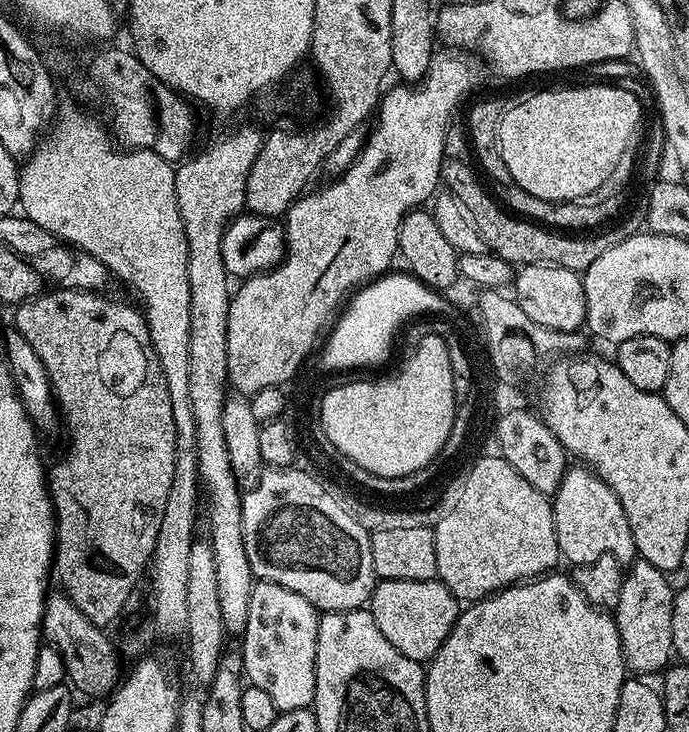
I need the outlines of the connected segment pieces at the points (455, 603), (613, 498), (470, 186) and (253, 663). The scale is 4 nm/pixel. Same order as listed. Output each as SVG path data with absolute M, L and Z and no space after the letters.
M439 579L380 580L372 590L370 611L390 646L406 654L406 658L428 662L444 645L444 639L460 617L462 604Z
M569 467L552 500L552 513L560 554L565 561L569 560L569 565L589 564L599 556L609 554L622 566L631 565L637 559L630 522L626 522L626 510L622 510L618 494L614 494L614 490L610 490L610 486L606 486L591 468Z
M448 158L440 168L440 179L443 187L461 199L471 214L474 214L478 231L487 242L489 249L495 255L507 260L509 264L513 266L553 264L582 274L614 242L614 236L608 232L572 236L576 234L565 234L563 231L553 230L505 210L498 203L497 197L495 200L494 197L488 196L487 190L480 185L481 177L478 175L477 169L473 168L464 160Z
M274 582L253 583L250 614L246 614L244 645L238 648L244 658L244 676L251 687L263 690L272 699L277 713L307 708L316 699L316 655L321 613L302 594L286 590Z

